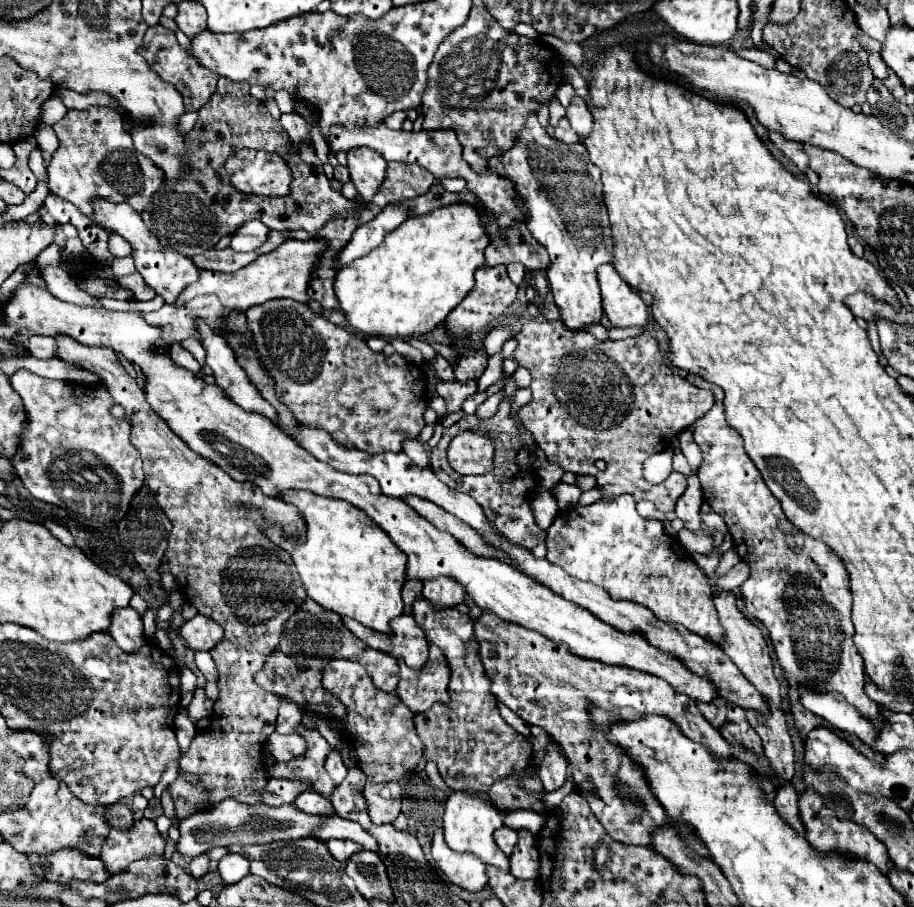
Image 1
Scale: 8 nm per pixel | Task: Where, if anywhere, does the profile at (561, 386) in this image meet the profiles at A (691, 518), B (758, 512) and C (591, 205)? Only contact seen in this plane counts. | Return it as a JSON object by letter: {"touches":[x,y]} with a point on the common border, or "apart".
{"A":{"touches":[677,500]},"B":{"touches":[704,388]},"C":{"touches":[569,328]}}

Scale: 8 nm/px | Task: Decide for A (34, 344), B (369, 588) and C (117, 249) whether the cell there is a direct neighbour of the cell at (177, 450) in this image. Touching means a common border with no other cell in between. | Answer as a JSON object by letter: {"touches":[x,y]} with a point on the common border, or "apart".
{"A":{"touches":[55,347]},"B":{"touches":[290,537]},"C":"apart"}

